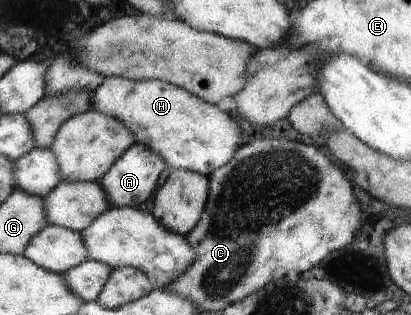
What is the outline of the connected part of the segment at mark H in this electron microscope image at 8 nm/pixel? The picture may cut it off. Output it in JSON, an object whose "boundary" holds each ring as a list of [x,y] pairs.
{"boundary":[[[108,78],[95,92],[96,109],[120,118],[136,134],[138,144],[150,146],[173,170],[190,170],[209,177],[227,165],[237,153],[236,146],[240,146],[240,128],[226,112],[172,83]]]}

